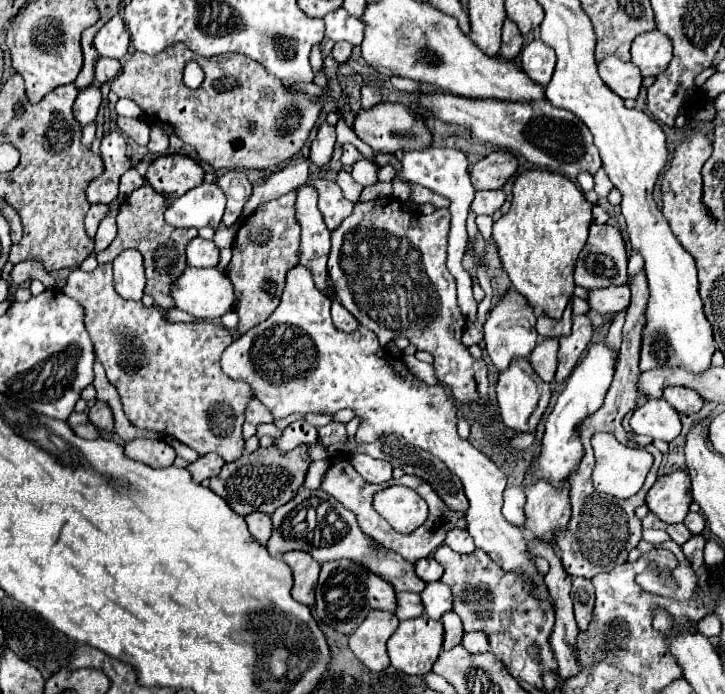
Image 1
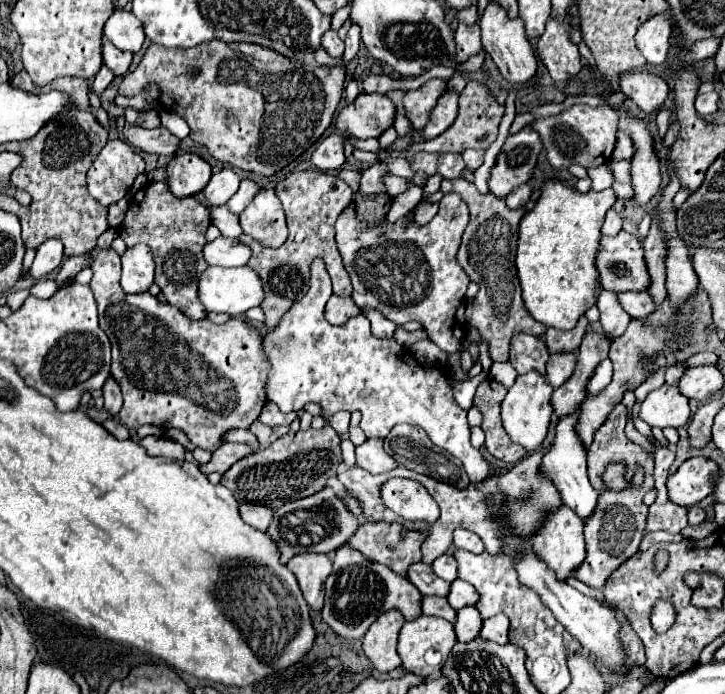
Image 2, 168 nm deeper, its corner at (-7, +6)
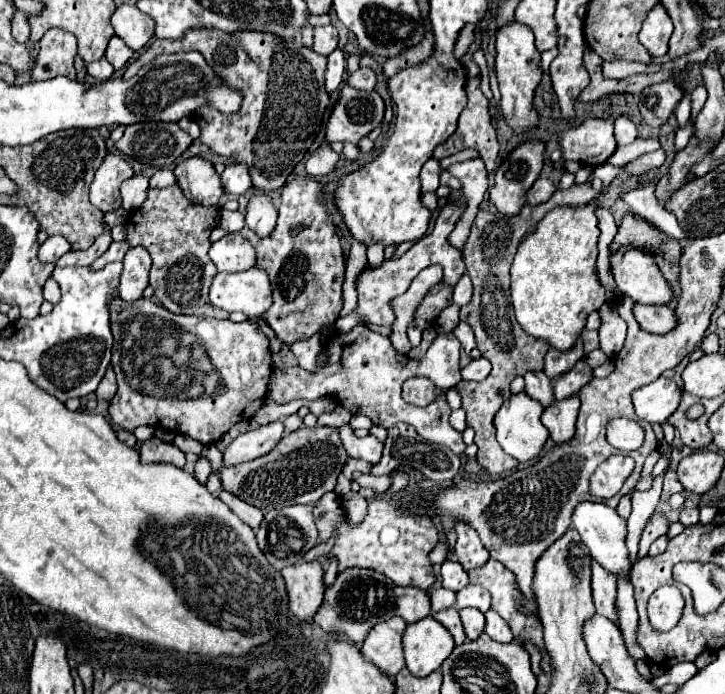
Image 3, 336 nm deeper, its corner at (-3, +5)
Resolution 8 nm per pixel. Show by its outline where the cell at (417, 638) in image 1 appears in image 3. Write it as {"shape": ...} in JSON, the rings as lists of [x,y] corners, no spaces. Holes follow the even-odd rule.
{"shape":[[[425,617],[413,625],[407,625],[403,635],[403,651],[407,669],[415,677],[427,677],[437,671],[447,655],[453,651],[455,641],[447,627],[433,617]]]}

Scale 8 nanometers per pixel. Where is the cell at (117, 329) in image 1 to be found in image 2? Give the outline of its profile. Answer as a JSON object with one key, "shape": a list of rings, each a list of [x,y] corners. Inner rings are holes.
{"shape":[[[113,248],[97,252],[91,270],[93,278],[89,286],[99,306],[99,326],[105,330],[113,346],[111,376],[119,382],[125,398],[119,412],[123,426],[139,428],[143,424],[155,424],[161,428],[179,428],[195,446],[209,452],[223,444],[225,432],[251,426],[267,400],[265,380],[269,364],[261,352],[259,330],[255,330],[245,318],[229,318],[225,324],[213,324],[207,318],[191,320],[181,310],[161,302],[149,292],[123,292],[119,282],[121,257]]]}

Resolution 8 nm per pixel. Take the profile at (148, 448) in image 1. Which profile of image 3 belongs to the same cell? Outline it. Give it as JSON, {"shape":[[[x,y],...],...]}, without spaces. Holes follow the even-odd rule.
{"shape":[[[153,437],[141,445],[141,463],[169,463],[183,469],[185,453],[173,443],[165,443]]]}

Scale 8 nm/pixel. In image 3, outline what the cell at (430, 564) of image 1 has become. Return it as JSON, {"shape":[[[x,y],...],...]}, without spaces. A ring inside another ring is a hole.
{"shape":[[[445,561],[441,565],[441,579],[443,579],[443,587],[455,593],[469,585],[469,575],[457,561]]]}

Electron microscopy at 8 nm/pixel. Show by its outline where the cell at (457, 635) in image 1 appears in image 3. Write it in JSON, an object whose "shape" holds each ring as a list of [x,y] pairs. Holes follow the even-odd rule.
{"shape":[[[469,607],[469,609],[461,609],[459,615],[461,615],[461,621],[463,621],[465,633],[471,641],[477,639],[485,631],[485,617],[483,617],[481,611],[475,611],[475,609]]]}

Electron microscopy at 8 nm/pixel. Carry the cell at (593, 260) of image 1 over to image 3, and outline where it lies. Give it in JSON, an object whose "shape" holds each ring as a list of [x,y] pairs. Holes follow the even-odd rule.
{"shape":[[[635,247],[619,249],[611,255],[611,267],[617,287],[637,303],[667,305],[673,299],[671,285],[647,251]]]}

